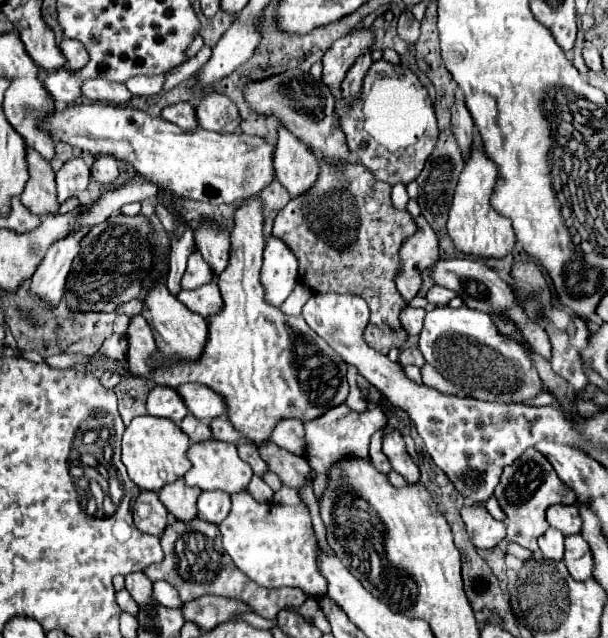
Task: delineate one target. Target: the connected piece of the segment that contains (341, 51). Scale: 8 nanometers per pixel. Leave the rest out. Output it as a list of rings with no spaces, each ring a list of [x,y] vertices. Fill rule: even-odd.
[[[357,29],[351,31],[349,35],[341,37],[331,45],[331,49],[323,57],[323,75],[321,81],[329,89],[339,89],[341,81],[345,79],[347,71],[355,63],[355,59],[363,53],[369,51],[373,45],[373,33],[369,29]]]

